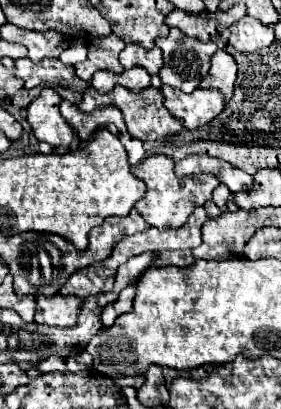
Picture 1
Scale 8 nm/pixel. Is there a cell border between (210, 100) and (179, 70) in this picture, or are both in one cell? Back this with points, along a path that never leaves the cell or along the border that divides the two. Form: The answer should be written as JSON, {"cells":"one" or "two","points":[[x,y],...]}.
{"cells":"two","points":[[163,85],[173,86],[174,88],[179,88],[180,90],[182,90],[182,92],[187,93],[193,92],[197,87],[199,87]]}

